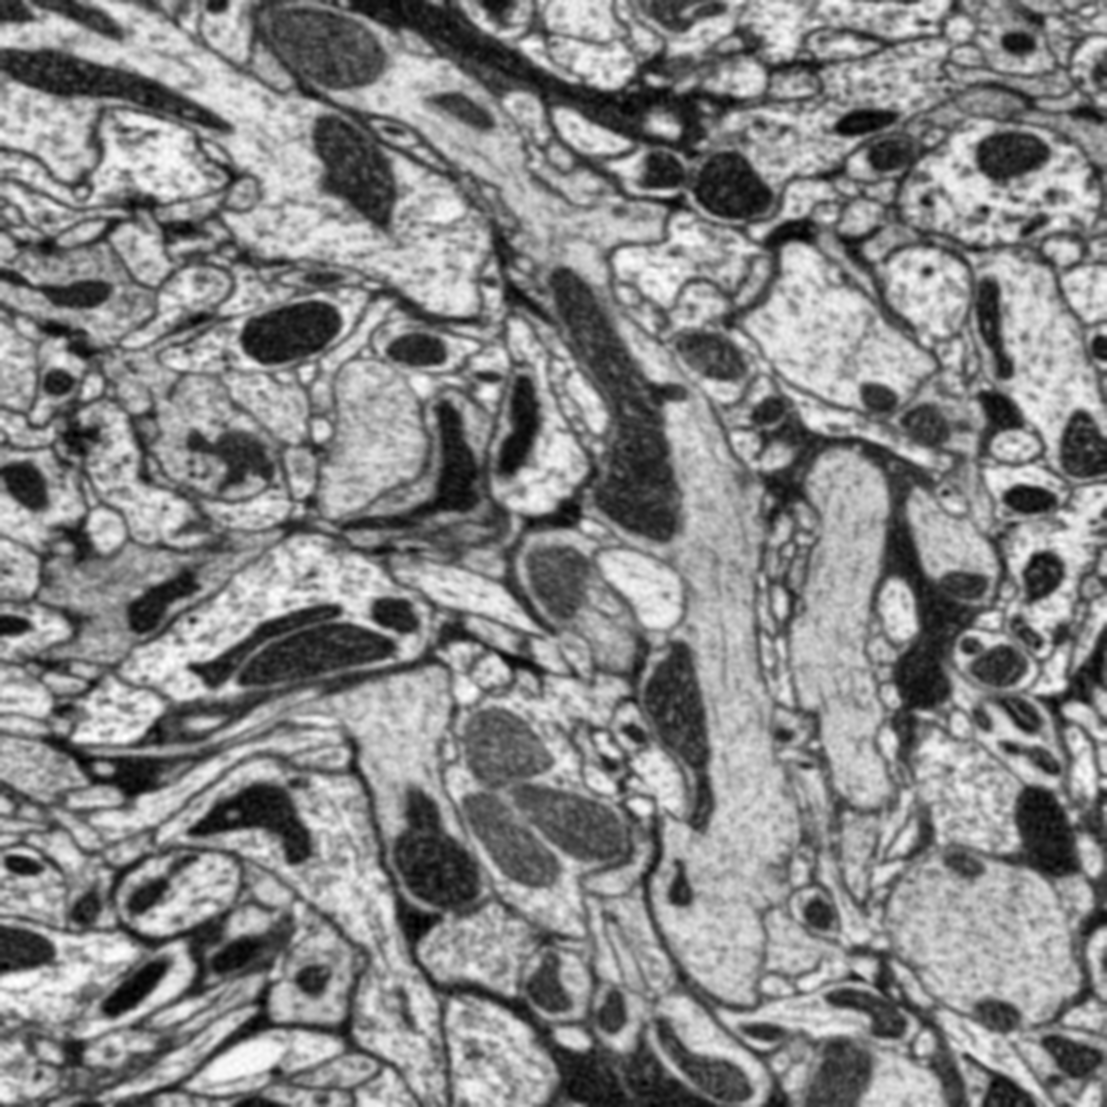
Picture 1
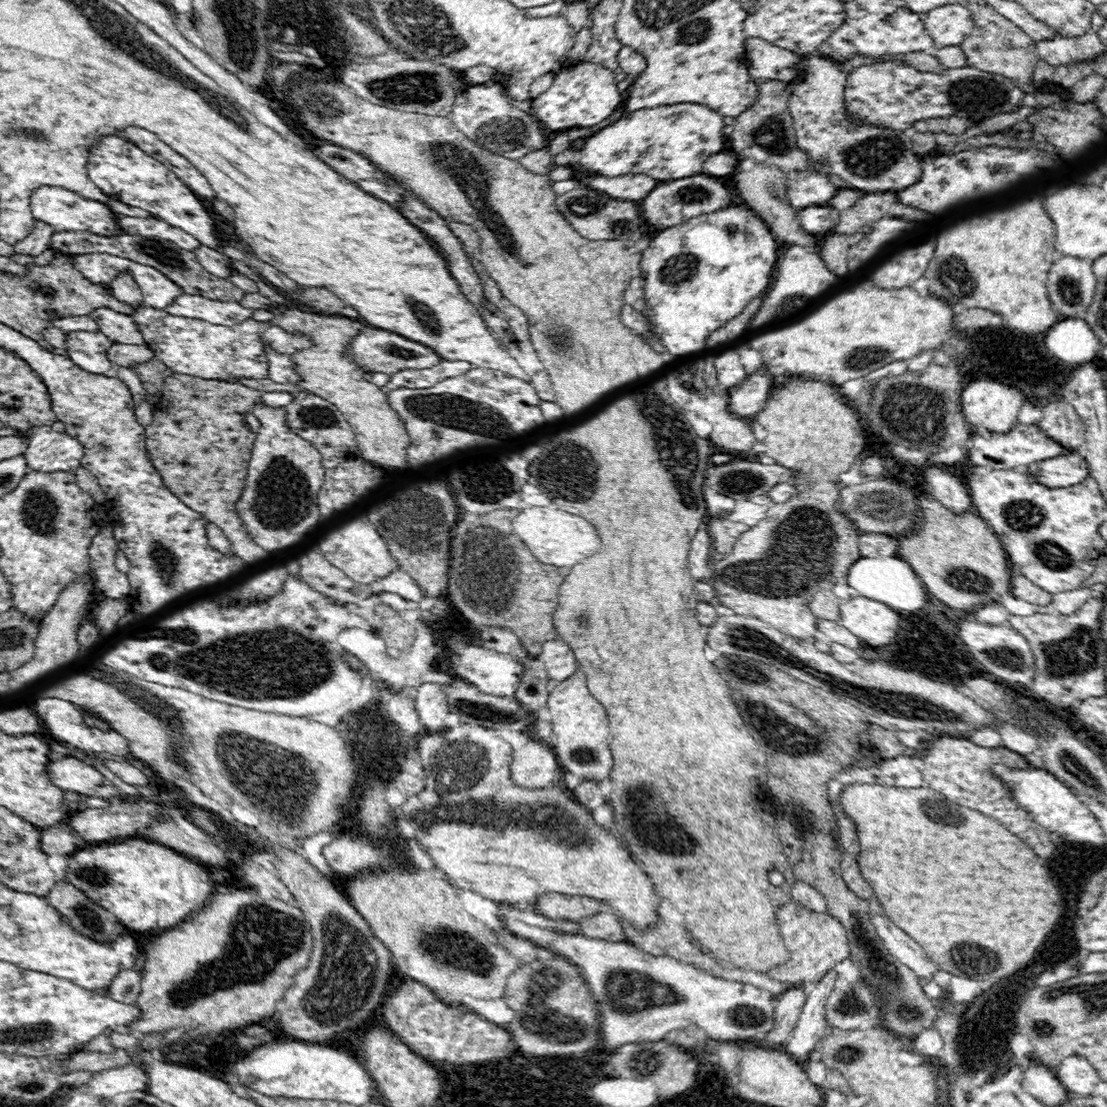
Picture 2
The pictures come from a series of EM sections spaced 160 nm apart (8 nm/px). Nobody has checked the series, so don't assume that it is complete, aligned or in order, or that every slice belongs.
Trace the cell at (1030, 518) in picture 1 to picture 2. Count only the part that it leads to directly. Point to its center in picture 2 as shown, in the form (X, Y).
(1024, 445)

